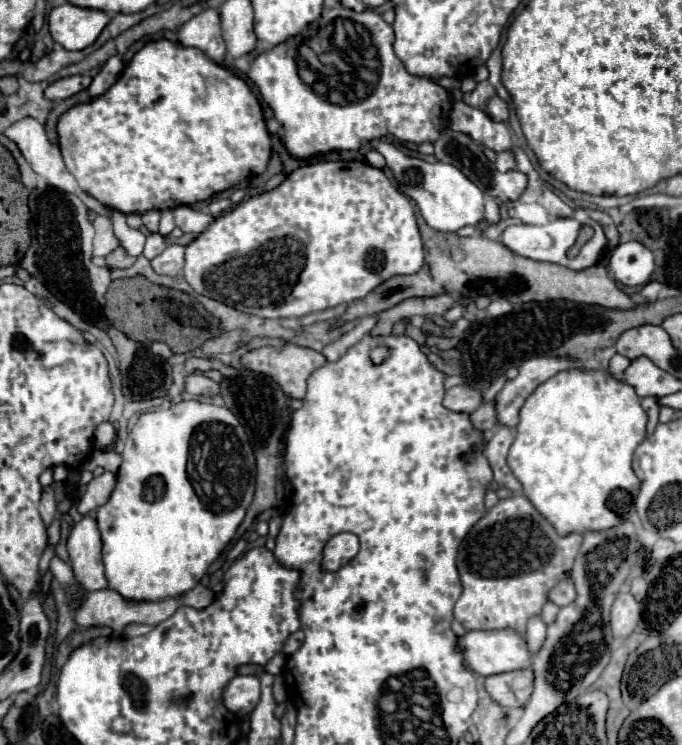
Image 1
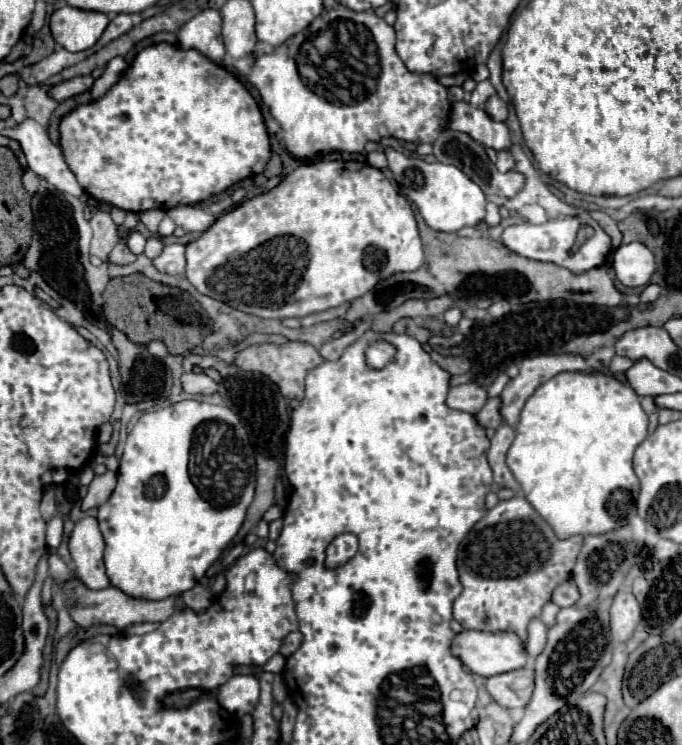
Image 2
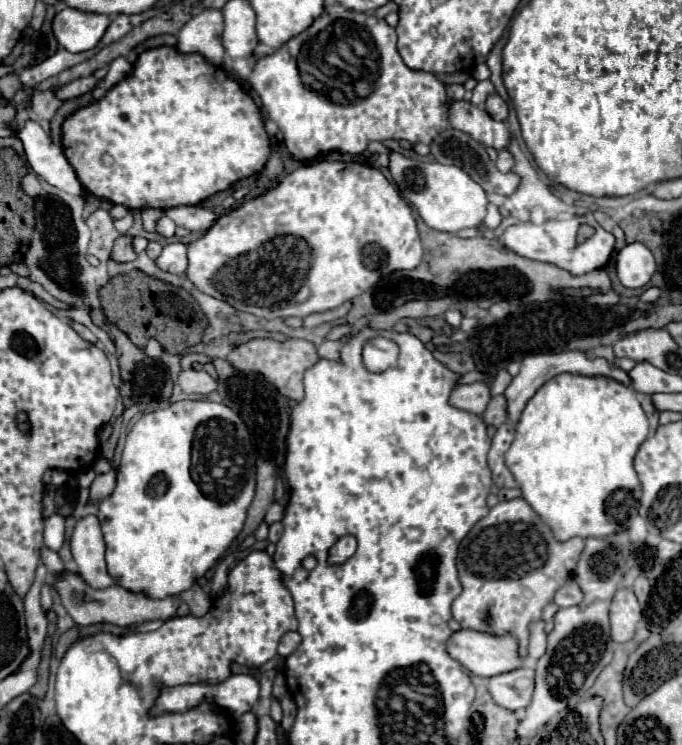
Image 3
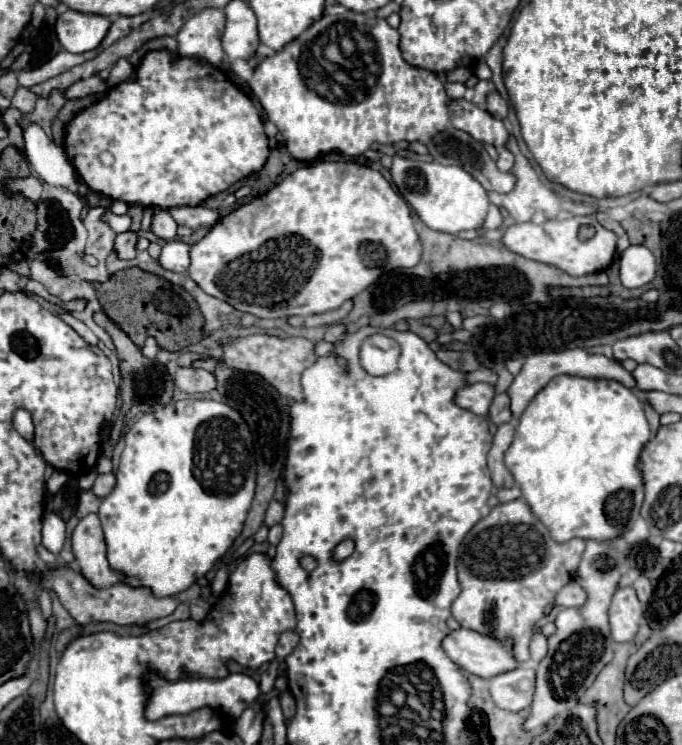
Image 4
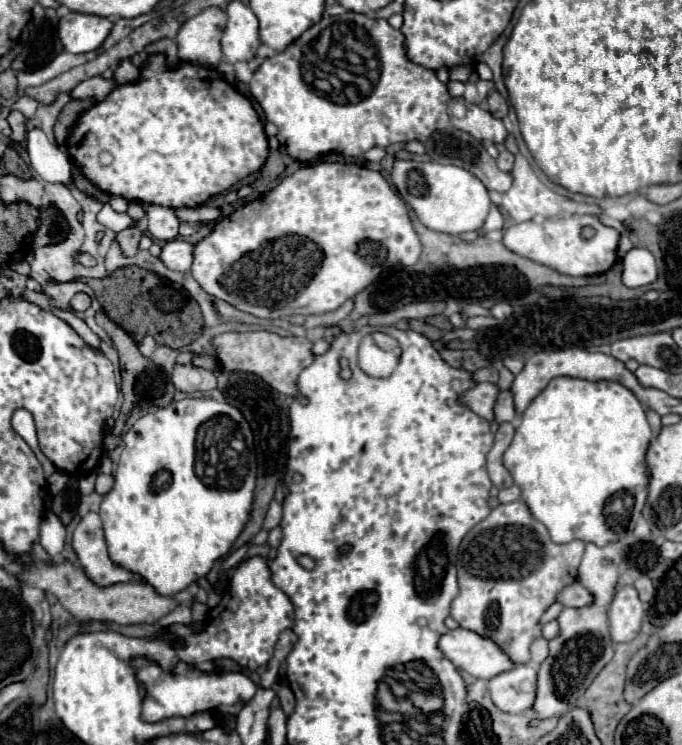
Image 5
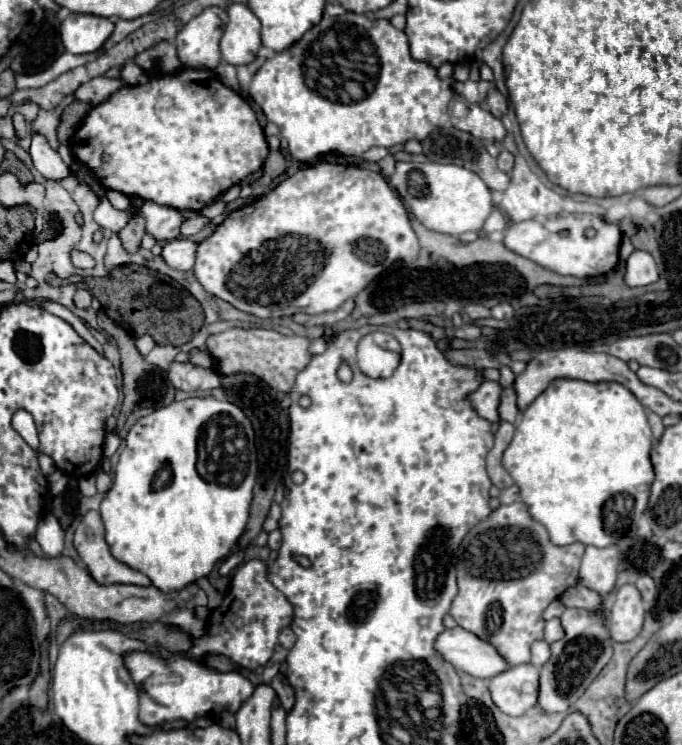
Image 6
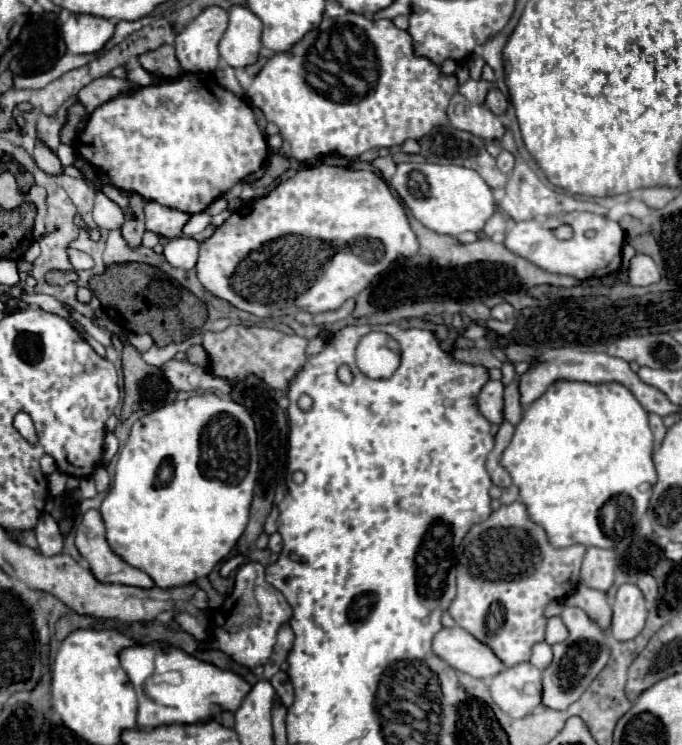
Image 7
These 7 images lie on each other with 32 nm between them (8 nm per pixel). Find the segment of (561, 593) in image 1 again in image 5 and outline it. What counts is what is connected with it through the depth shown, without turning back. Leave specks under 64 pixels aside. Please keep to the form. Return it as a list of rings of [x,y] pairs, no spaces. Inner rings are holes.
[[[574,582],[572,586],[564,588],[560,592],[560,596],[556,598],[560,604],[564,606],[576,606],[576,608],[582,608],[582,606],[590,606],[594,602],[594,596],[578,582]]]

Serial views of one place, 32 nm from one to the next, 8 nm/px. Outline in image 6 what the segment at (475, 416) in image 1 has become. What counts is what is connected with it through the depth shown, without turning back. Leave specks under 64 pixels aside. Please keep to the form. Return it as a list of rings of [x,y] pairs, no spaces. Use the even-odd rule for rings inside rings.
[[[514,386],[504,388],[498,412],[500,412],[500,420],[508,420],[508,422],[516,422],[518,420],[520,410],[518,410],[518,404],[516,404],[516,390],[514,390]]]

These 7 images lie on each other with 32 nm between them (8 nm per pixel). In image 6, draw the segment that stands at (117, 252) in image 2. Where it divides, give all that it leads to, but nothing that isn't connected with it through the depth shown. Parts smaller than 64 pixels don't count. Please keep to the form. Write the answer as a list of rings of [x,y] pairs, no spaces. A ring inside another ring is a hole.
[[[126,210],[128,212],[128,224],[118,232],[120,234],[120,238],[122,238],[122,244],[124,244],[124,248],[128,250],[128,252],[136,252],[138,248],[140,248],[140,240],[142,240],[142,236],[146,234],[146,228],[144,228],[144,224],[146,224],[146,220],[144,220],[144,216],[140,214],[140,212],[130,212],[130,210]]]

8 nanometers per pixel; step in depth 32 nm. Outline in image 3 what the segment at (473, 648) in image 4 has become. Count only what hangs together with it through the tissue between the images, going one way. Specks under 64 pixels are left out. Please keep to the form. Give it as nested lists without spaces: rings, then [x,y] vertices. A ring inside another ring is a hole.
[[[458,630],[452,632],[452,636],[446,640],[446,650],[448,654],[460,662],[462,668],[466,668],[470,674],[482,676],[482,678],[490,678],[490,676],[498,676],[510,670],[516,670],[522,666],[520,656],[516,656],[516,638],[514,636],[488,636],[484,632],[476,632],[476,630]]]

